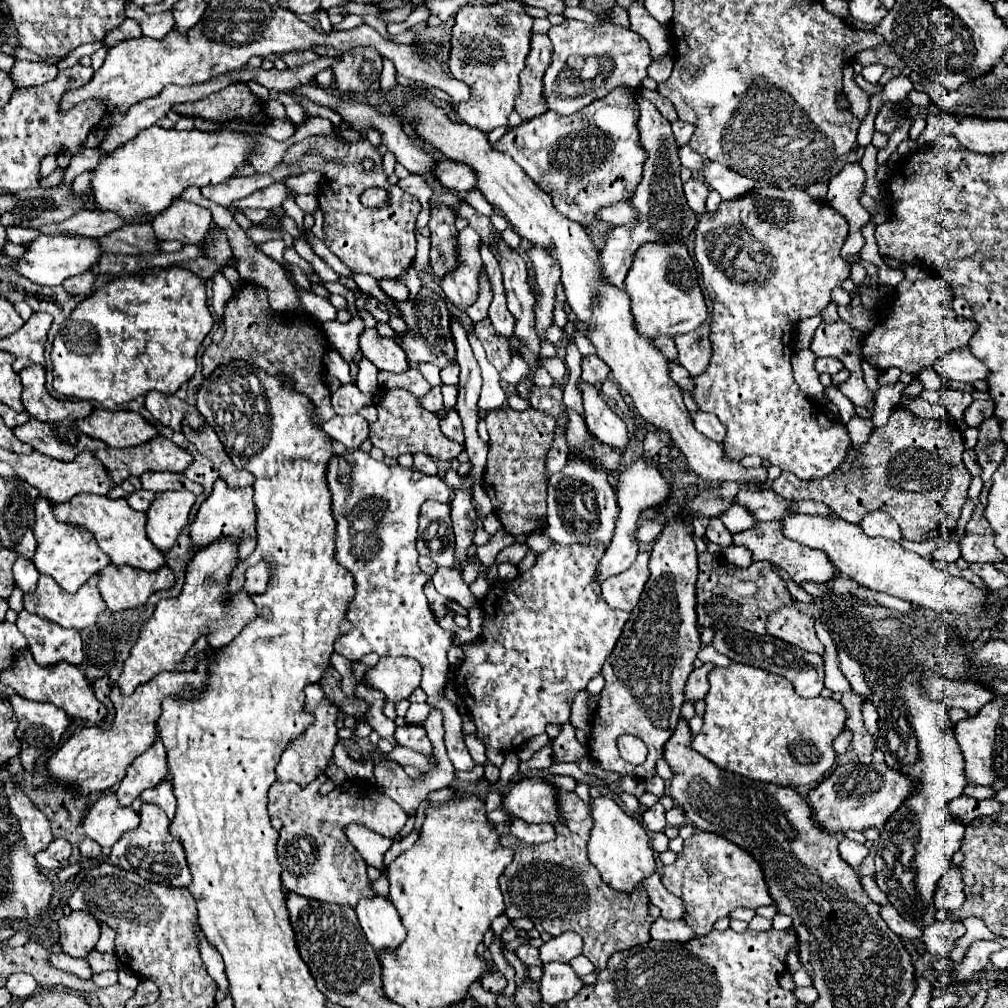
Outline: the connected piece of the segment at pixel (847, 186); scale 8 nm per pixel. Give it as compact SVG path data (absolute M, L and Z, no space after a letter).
M861 163L845 165L843 171L829 181L827 203L849 221L849 239L845 241L841 249L841 257L847 263L849 263L849 257L859 253L865 243L861 235L861 227L869 221L869 213L859 203L865 189L865 181L867 177Z

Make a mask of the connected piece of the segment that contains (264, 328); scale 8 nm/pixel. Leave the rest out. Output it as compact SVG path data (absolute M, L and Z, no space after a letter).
M243 283L235 289L233 299L225 305L225 339L217 345L209 345L203 353L201 367L203 377L209 377L217 367L227 365L229 361L243 359L249 365L255 365L257 369L275 375L275 377L287 377L285 381L297 391L309 397L313 401L315 417L319 423L325 423L335 415L331 409L331 393L325 381L325 365L323 357L329 351L327 337L319 325L319 321L313 315L305 313L279 313L271 309L267 289L253 283Z

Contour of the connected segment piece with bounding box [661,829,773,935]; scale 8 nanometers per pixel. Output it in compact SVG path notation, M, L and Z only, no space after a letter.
M695 829L695 833L685 841L683 851L677 855L677 861L663 867L661 883L667 891L683 901L683 917L691 923L691 929L697 935L707 935L713 923L719 917L727 917L735 907L759 909L763 905L773 905L773 897L765 885L759 861L729 839L701 829Z

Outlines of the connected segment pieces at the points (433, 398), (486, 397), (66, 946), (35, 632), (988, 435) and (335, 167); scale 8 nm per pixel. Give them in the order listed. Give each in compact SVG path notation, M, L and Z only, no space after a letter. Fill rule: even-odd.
M433 387L425 397L419 399L421 405L425 409L431 409L431 413L437 413L439 409L443 409L443 395L441 395L441 387Z
M469 333L469 343L471 343L471 349L473 349L475 359L477 359L477 363L479 363L483 379L477 404L478 409L492 410L503 407L506 404L506 396L500 385L500 374L493 369L493 365L489 365L487 357L485 357L485 351L483 351L483 347L481 347L481 341L477 341L475 333Z
M71 911L59 919L59 943L63 953L71 957L87 957L87 953L99 941L99 923L93 915L83 911Z
M19 611L17 627L29 643L29 651L39 665L53 665L69 661L79 665L83 661L83 643L77 629L53 625L29 611Z
M997 417L985 419L977 429L979 429L979 439L973 451L983 469L983 475L981 475L983 489L991 489L991 475L995 473L997 465L1005 457L1007 445L1001 439L1001 421Z
M367 139L351 145L325 141L323 155L327 163L317 171L323 173L325 183L319 187L317 199L325 215L325 245L353 271L375 273L375 279L395 279L415 257L415 219L421 211L421 203L389 183L383 171L382 156ZM365 159L373 161L374 171L364 171L362 163ZM370 187L380 187L389 193L387 205L365 207L359 201L361 194Z

